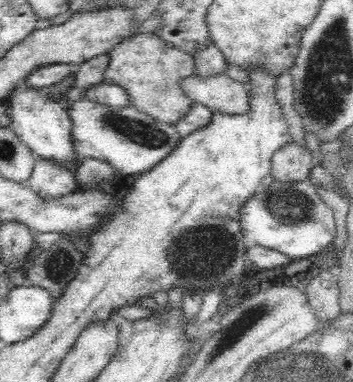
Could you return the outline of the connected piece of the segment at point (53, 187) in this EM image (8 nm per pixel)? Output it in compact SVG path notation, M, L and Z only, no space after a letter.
M33 153L33 157L34 168L26 185L32 187L41 198L50 202L80 189L75 180L74 169L66 165L60 166L52 159L46 159L36 153Z

